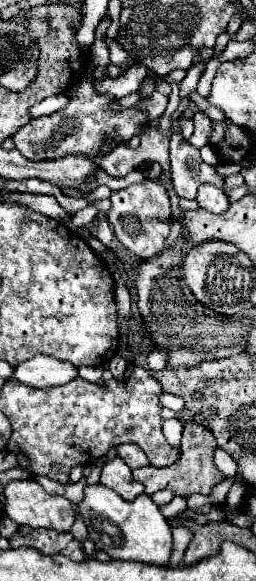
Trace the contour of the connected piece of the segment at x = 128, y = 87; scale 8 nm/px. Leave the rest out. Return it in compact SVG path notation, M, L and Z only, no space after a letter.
M134 63L124 75L120 75L116 79L108 77L104 81L96 81L94 87L98 93L110 93L114 97L124 97L124 95L138 91L138 87L142 85L146 75L148 75L148 69L144 69L142 63Z

